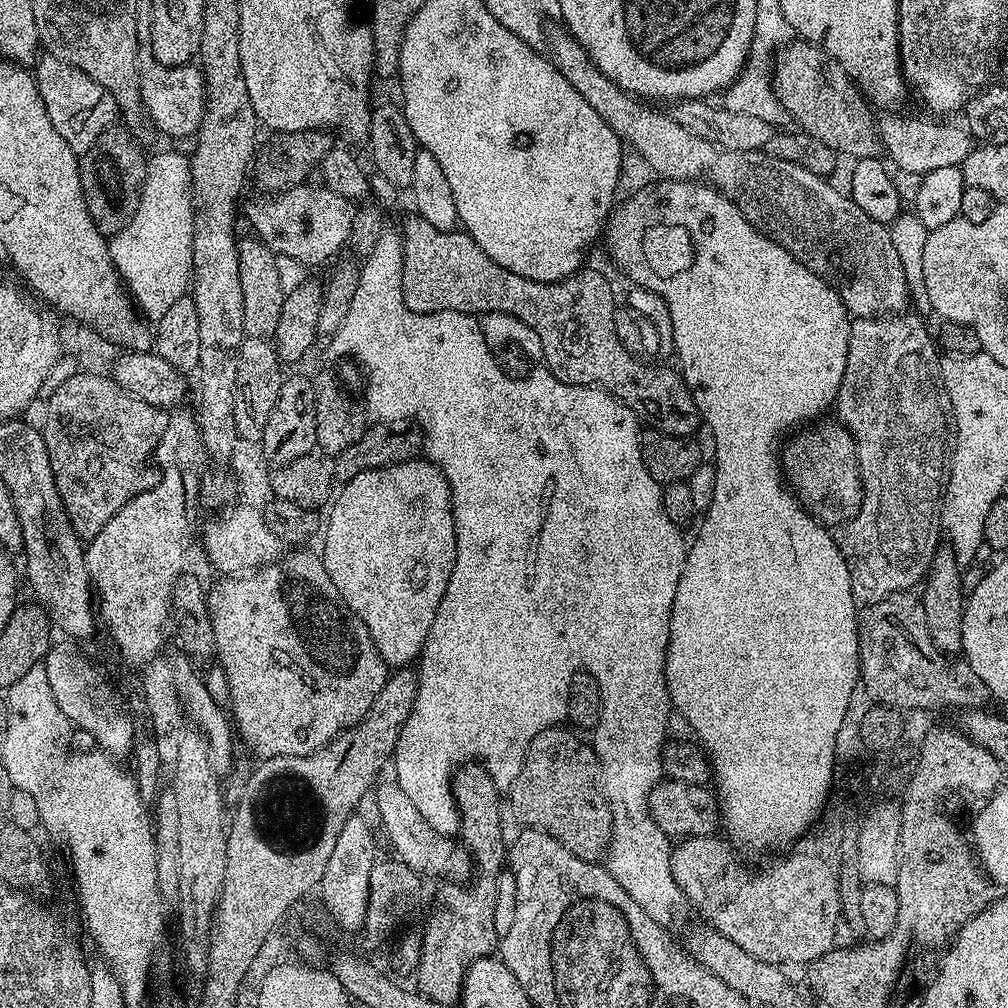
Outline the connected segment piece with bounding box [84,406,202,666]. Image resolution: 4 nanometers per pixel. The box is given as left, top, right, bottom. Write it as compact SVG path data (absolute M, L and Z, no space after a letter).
M181 406L169 411L166 430L162 430L162 438L158 438L154 453L154 464L160 467L160 481L153 488L145 487L137 496L131 496L114 514L114 518L110 518L99 534L91 537L86 544L84 558L91 587L98 601L99 623L104 623L113 646L128 664L147 666L153 663L164 644L164 627L170 624L174 582L186 568L184 555L188 552L188 488L195 489L198 484L196 459L202 456L199 438L200 425L193 409L191 412L188 406Z

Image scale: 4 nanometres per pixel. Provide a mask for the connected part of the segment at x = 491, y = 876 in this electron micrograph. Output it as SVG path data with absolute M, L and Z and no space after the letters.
M479 762L459 765L452 773L452 799L456 802L458 813L459 843L467 849L474 865L474 875L467 882L444 882L432 900L432 909L428 912L428 921L424 924L424 932L420 936L420 960L414 969L415 987L421 996L429 996L434 1002L442 1002L445 1006L460 1004L460 991L464 985L464 976L469 966L483 956L492 956L498 944L496 932L496 891L500 888L500 864L506 860L506 840L504 844L504 828L500 825L501 793L494 786L490 774Z

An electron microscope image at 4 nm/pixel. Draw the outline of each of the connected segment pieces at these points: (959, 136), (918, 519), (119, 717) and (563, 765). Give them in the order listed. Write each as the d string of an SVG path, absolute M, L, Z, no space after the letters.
M899 112L887 113L883 119L878 122L878 131L880 133L881 147L890 156L889 161L897 168L914 172L921 176L929 173L936 168L946 168L948 166L960 166L966 157L972 152L974 147L974 138L965 125L948 124L952 122L943 122L940 120L922 120L914 116L902 116Z
M889 314L887 316L866 316L863 318L856 318L851 321L849 330L848 330L848 353L846 354L846 368L844 370L844 377L842 378L842 382L840 383L840 391L836 393L836 399L834 401L834 412L836 408L836 412L838 415L839 423L843 424L845 428L848 429L849 434L854 438L854 442L856 443L856 457L858 458L858 466L860 467L860 506L856 509L855 512L852 513L851 516L848 517L847 520L843 521L842 527L844 528L841 532L838 532L838 543L840 546L840 552L844 556L844 561L846 562L846 566L850 570L850 586L852 587L852 593L856 595L857 601L860 602L871 602L873 600L881 600L883 596L893 596L896 592L906 592L916 587L923 581L924 577L928 574L928 568L932 564L932 556L936 553L936 549L942 540L942 525L940 523L940 510L942 507L942 497L944 494L944 485L946 483L946 477L948 474L948 465L950 463L950 441L954 436L954 417L952 414L952 403L950 402L950 398L946 394L946 386L944 385L944 379L942 378L942 374L940 373L940 362L941 357L939 355L936 356L936 352L938 353L937 345L934 343L934 336L928 333L928 328L923 324L922 321L919 320L919 315L913 314L914 316L908 316L909 314Z
M68 638L61 640L61 644L56 642L49 647L42 661L50 690L54 694L54 702L58 702L58 710L62 710L62 714L66 714L66 718L75 727L89 731L95 743L109 756L127 757L132 751L134 726L117 689L112 689L107 678L80 653L79 643Z
M549 726L546 730L535 733L528 744L522 766L518 770L518 778L514 778L512 787L507 789L506 804L512 807L512 812L521 820L521 825L536 828L539 832L550 834L570 854L583 860L594 862L600 857L600 851L607 849L612 834L612 815L609 805L605 804L598 785L598 765L596 751L591 743L579 740L575 731L567 727Z

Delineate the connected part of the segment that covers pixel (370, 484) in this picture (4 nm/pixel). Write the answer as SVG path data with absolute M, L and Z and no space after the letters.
M417 458L407 460L401 464L391 464L385 468L375 468L366 470L362 474L355 476L353 480L347 481L344 488L335 493L331 501L328 512L328 525L323 525L322 536L324 532L324 552L322 559L326 570L330 574L330 582L338 590L341 600L350 611L356 613L356 616L366 626L378 654L383 658L385 664L389 666L408 666L419 657L420 651L424 648L426 634L430 634L430 626L434 622L434 614L440 605L442 594L446 594L448 585L448 575L454 570L456 561L456 527L452 517L452 495L448 492L448 483L446 478L440 473L440 469L427 458Z

